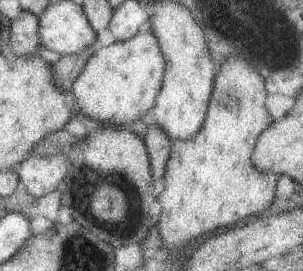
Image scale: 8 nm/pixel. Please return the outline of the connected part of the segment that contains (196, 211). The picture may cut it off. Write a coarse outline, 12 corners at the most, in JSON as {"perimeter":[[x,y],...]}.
{"perimeter":[[228,57],[200,131],[142,140],[168,253],[265,213],[250,163],[273,122],[256,68]]}

